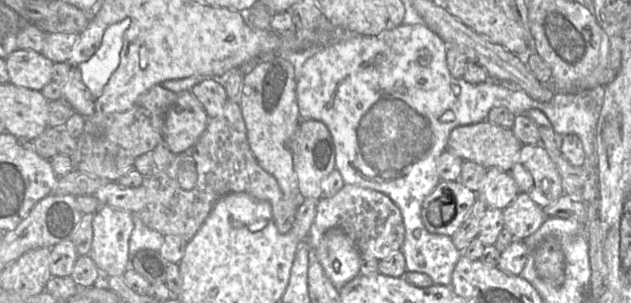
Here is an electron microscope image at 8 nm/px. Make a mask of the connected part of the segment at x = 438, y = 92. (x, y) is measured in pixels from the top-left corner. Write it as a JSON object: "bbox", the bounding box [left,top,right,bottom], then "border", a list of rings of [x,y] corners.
{"bbox":[296,24,603,286],"border":[[[401,24],[394,29],[384,31],[381,34],[374,36],[350,35],[340,40],[340,42],[332,42],[325,46],[304,63],[301,75],[296,84],[296,95],[301,120],[320,121],[328,128],[335,147],[335,169],[340,172],[345,185],[354,185],[381,192],[387,195],[400,209],[405,228],[405,238],[401,251],[405,256],[406,270],[408,272],[425,273],[431,277],[436,285],[451,286],[452,273],[462,252],[455,247],[451,237],[430,233],[424,226],[421,218],[424,199],[432,193],[436,186],[441,182],[437,172],[437,161],[441,154],[448,149],[448,141],[451,132],[459,126],[477,124],[485,121],[490,110],[494,107],[504,106],[516,116],[526,114],[531,109],[538,109],[547,116],[558,136],[567,134],[578,136],[582,142],[586,157],[588,159],[595,159],[595,130],[603,96],[603,88],[595,88],[590,91],[556,92],[554,98],[550,102],[539,102],[532,99],[520,88],[507,88],[493,80],[487,80],[481,84],[471,84],[463,78],[454,78],[450,74],[447,66],[447,49],[448,45],[445,41],[426,24]]]}

